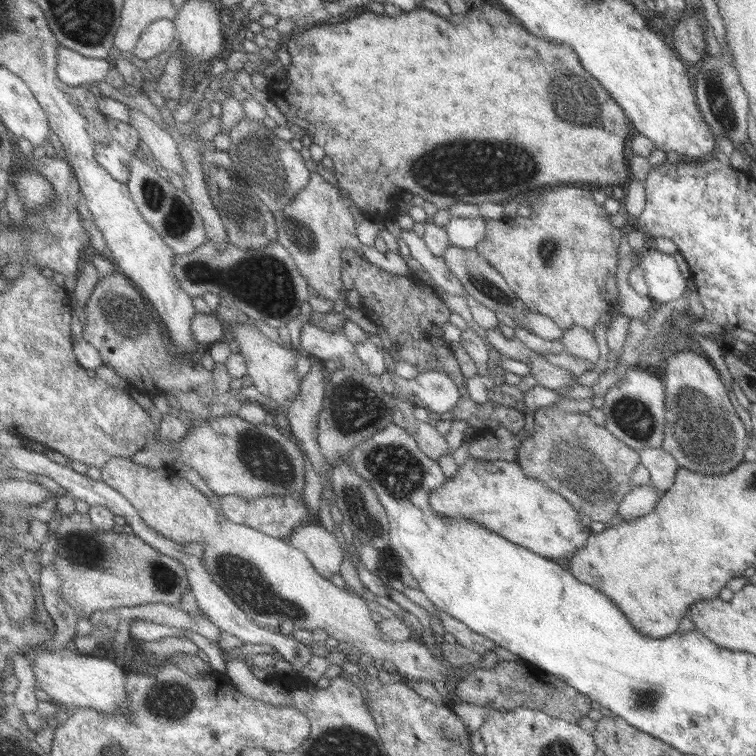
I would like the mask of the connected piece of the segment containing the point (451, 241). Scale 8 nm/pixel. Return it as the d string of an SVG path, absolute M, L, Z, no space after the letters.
M449 217L442 228L449 245L472 250L485 235L485 220L479 218Z

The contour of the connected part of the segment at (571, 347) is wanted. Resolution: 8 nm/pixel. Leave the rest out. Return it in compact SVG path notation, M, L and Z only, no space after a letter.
M569 327L569 329L562 331L559 339L563 345L563 353L587 360L592 365L599 358L599 350L593 335L583 327Z

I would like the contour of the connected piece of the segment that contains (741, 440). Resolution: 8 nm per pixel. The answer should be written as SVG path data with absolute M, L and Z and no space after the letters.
M679 350L665 358L660 369L663 371L662 386L665 396L664 433L660 447L673 457L678 468L707 476L733 470L743 461L743 450L747 447L745 428L727 398L717 370L699 354L686 350Z

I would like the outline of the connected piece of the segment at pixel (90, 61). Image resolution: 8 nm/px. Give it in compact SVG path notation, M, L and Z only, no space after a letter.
M63 46L58 50L58 77L72 87L83 87L104 81L113 68L109 59L83 56Z

